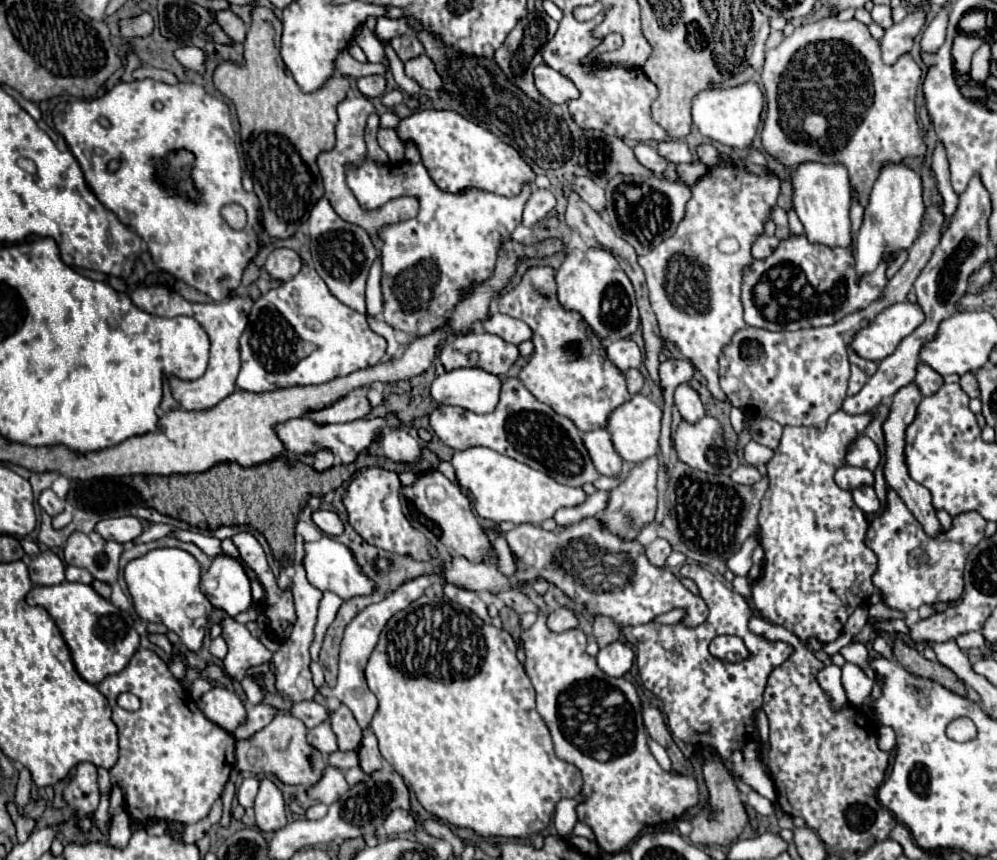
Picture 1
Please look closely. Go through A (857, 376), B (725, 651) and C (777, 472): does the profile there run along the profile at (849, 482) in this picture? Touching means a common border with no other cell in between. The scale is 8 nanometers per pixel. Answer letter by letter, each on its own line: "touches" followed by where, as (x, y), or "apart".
A: apart
B: apart
C: touches (837, 483)

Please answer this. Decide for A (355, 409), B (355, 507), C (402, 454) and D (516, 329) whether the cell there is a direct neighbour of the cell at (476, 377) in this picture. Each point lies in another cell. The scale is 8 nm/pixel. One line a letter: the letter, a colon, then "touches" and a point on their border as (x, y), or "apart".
A: apart
B: apart
C: apart
D: apart

